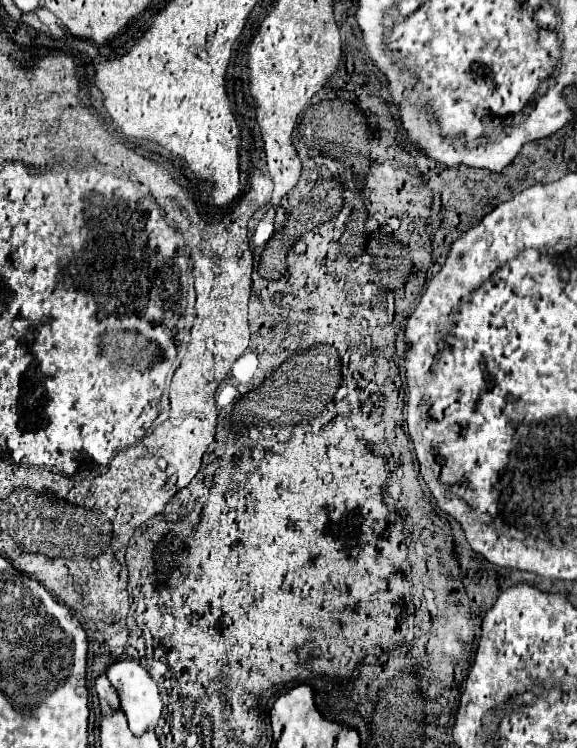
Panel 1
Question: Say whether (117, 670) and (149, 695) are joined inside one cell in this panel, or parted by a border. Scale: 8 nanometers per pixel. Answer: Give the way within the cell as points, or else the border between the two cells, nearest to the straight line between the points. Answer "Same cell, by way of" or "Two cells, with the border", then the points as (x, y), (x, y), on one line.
Same cell, by way of (149, 693)

